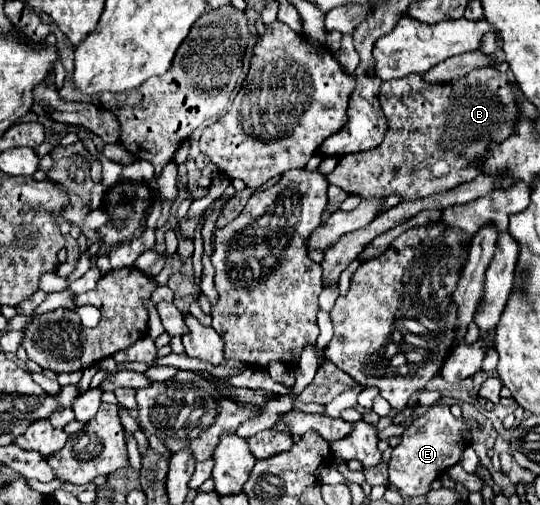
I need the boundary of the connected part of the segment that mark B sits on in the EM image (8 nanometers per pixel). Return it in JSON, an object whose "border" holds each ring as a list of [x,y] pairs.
{"border":[[[483,67],[479,71],[469,73],[467,77],[455,79],[453,83],[445,83],[445,85],[429,87],[421,79],[423,79],[421,75],[407,75],[403,79],[381,85],[379,103],[387,117],[389,131],[379,147],[341,157],[335,171],[327,175],[327,181],[331,185],[341,187],[349,195],[357,193],[361,199],[399,195],[401,201],[409,201],[409,199],[421,199],[427,195],[443,193],[461,183],[473,181],[481,173],[481,167],[475,167],[469,163],[481,157],[485,149],[489,147],[489,143],[503,141],[513,133],[515,119],[519,113],[515,93],[513,93],[513,87],[507,83],[505,75],[501,75],[493,67]]]}

